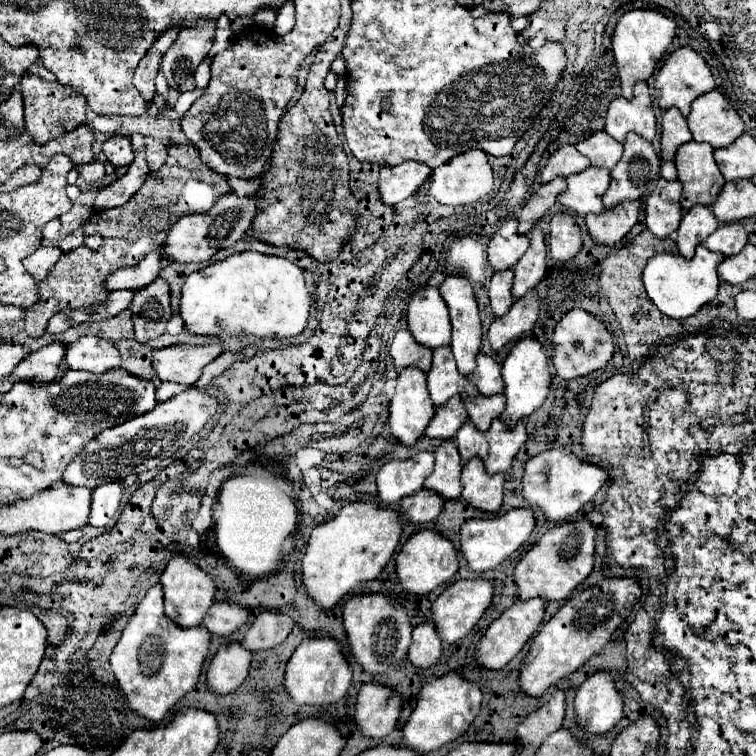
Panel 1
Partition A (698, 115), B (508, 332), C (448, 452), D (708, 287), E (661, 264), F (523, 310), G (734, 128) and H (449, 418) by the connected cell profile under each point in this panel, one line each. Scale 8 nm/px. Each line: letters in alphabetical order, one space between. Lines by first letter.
A G
B F
C
D E
H

